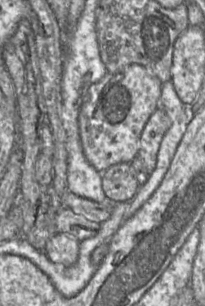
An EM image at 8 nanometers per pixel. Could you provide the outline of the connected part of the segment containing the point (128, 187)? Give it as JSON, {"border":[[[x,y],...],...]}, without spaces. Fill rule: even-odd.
{"border":[[[118,163],[102,173],[102,188],[112,202],[130,201],[140,188],[130,163]]]}

